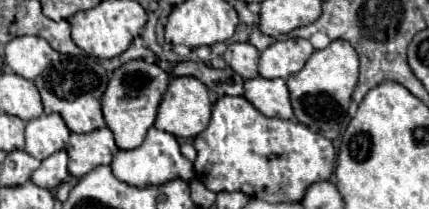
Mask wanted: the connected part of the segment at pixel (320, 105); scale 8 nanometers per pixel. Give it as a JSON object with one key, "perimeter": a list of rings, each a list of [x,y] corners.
{"perimeter":[[[340,39],[332,41],[326,49],[314,51],[306,61],[306,65],[286,79],[296,119],[314,131],[344,127],[356,83],[358,83],[358,53],[350,43]]]}

